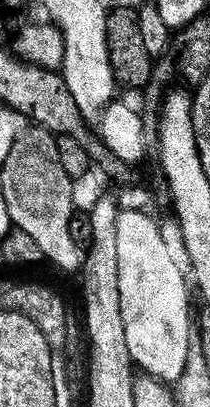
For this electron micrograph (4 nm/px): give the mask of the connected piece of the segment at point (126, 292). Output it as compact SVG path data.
M126 209L118 214L118 226L116 227L116 233L118 234L118 294L122 306L122 326L126 330L126 350L130 354L133 365L141 373L154 376L161 382L175 382L183 374L190 353L190 346L188 346L188 284L184 281L187 280L185 273L180 272L178 267L174 266L171 251L166 250L161 225L156 220L155 222L152 221L148 216L150 215L147 211L136 211L134 209Z

